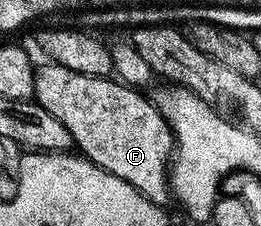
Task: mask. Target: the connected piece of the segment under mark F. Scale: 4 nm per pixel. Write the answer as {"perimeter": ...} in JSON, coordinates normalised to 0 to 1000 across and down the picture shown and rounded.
{"perimeter":[[[184,270],[172,274],[172,296],[161,288],[138,296],[138,336],[130,341],[130,438],[134,451],[146,451],[161,465],[161,482],[176,482],[188,500],[195,500],[207,518],[222,518],[222,535],[238,535],[238,553],[253,553],[253,571],[268,571],[268,606],[276,611],[287,664],[303,673],[303,681],[318,686],[322,699],[345,708],[360,730],[375,730],[391,748],[406,748],[421,765],[437,765],[437,783],[467,783],[467,801],[483,801],[498,819],[513,819],[513,836],[529,836],[529,854],[544,854],[571,881],[575,889],[590,889],[594,898],[609,898],[617,907],[640,903],[640,881],[651,881],[651,726],[659,717],[659,690],[667,681],[667,602],[659,593],[659,575],[651,571],[651,553],[628,522],[621,518],[621,500],[598,478],[594,451],[579,434],[548,438],[540,407],[525,398],[525,389],[498,385],[479,376],[471,363],[448,358],[441,345],[418,341],[410,350],[395,350],[391,341],[330,341],[330,323],[284,323],[284,305],[253,305],[238,288],[222,288],[218,279]]]}

